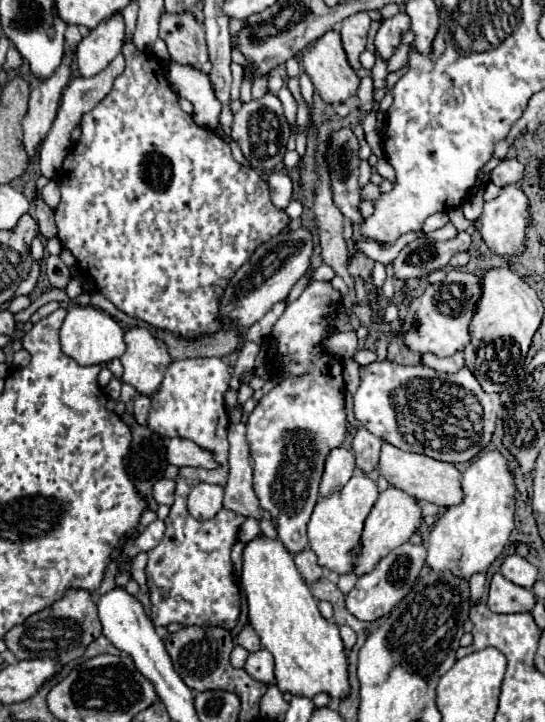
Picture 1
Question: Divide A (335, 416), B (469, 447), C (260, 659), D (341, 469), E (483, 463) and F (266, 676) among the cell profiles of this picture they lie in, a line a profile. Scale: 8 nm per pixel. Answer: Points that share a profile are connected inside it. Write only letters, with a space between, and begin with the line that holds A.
A
B
C F
D
E

